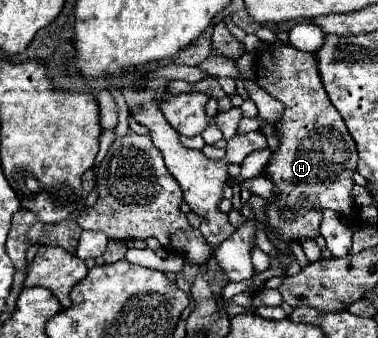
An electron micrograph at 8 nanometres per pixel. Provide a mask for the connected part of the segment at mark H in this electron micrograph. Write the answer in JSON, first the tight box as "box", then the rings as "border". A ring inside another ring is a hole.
{"box":[255,42,359,250],"border":[[[275,42],[275,44],[265,46],[263,54],[257,56],[255,66],[259,66],[257,68],[257,84],[269,96],[273,96],[275,100],[279,100],[285,106],[281,120],[275,124],[277,134],[279,134],[279,148],[271,152],[271,160],[265,166],[267,178],[277,188],[273,202],[269,202],[267,210],[265,210],[265,214],[267,214],[265,230],[275,232],[277,238],[281,242],[285,242],[285,248],[291,250],[293,242],[303,244],[307,238],[315,240],[319,236],[323,210],[333,210],[337,214],[343,214],[345,218],[353,218],[355,202],[353,202],[351,190],[355,186],[353,174],[357,172],[359,154],[357,154],[355,140],[351,138],[341,114],[331,104],[331,100],[329,100],[329,96],[321,84],[317,62],[315,62],[315,56],[311,52],[303,52],[303,50],[297,50],[293,46]]]}

